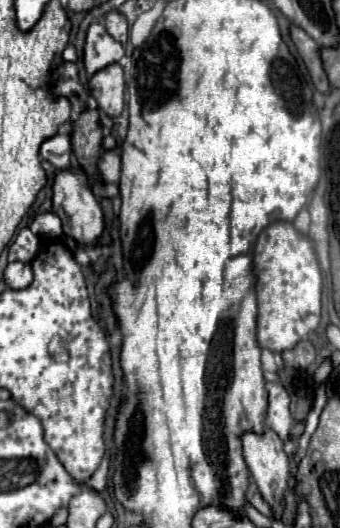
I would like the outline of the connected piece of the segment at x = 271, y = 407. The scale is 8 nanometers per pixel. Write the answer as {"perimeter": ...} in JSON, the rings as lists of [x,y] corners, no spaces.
{"perimeter":[[[268,382],[268,412],[266,412],[266,426],[272,428],[280,440],[284,442],[284,452],[292,458],[296,454],[296,444],[292,442],[292,426],[294,420],[290,416],[290,398],[282,384]]]}

